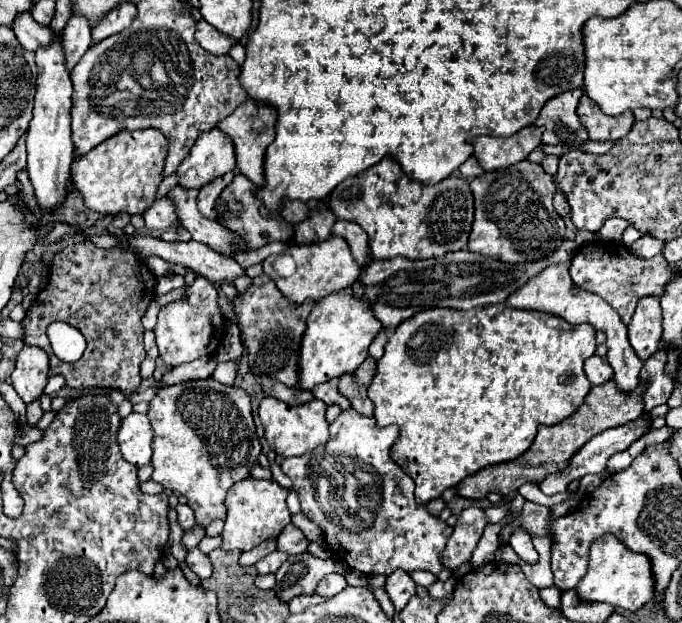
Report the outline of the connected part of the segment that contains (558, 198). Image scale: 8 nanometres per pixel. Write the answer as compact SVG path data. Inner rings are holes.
M560 191L554 195L554 209L560 217L568 217L568 213L570 213L570 205L568 205L564 193L560 193Z

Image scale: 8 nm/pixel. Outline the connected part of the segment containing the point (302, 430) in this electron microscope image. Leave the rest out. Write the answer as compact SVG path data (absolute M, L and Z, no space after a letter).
M264 397L258 409L258 417L264 425L270 447L284 457L294 457L294 455L312 451L318 445L324 445L330 439L328 421L324 417L326 407L328 405L324 405L324 401L318 401L318 399L312 399L304 405L288 405L276 397Z

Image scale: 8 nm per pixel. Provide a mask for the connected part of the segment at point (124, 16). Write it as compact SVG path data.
M122 3L114 11L110 11L96 27L92 27L92 41L102 41L104 37L110 37L114 33L124 31L136 17L136 7L134 3Z

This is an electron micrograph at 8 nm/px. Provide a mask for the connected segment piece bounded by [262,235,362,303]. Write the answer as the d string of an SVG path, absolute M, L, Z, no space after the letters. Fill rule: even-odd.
M330 235L326 241L314 243L314 245L308 245L308 247L304 247L304 245L288 245L286 253L296 261L296 273L294 275L278 277L274 273L272 263L274 263L276 255L270 255L268 259L264 259L262 267L264 267L264 273L274 279L276 287L284 293L284 297L288 297L294 303L304 303L306 299L320 301L322 297L330 295L334 291L342 291L342 289L350 287L358 279L360 269L362 269L356 263L356 259L352 257L352 253L348 249L348 243L342 237L336 237L336 235Z

